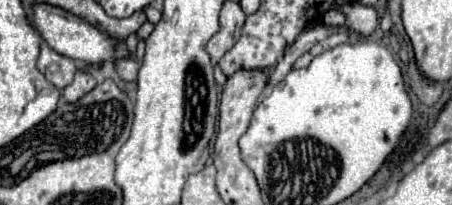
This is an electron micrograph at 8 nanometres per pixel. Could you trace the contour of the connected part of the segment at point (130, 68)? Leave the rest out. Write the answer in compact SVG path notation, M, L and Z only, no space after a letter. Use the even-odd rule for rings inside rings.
M122 60L122 64L116 64L116 70L118 70L118 74L120 74L120 78L122 80L128 80L128 82L132 82L132 80L136 80L138 78L138 70L140 70L140 64L136 62L136 60Z

